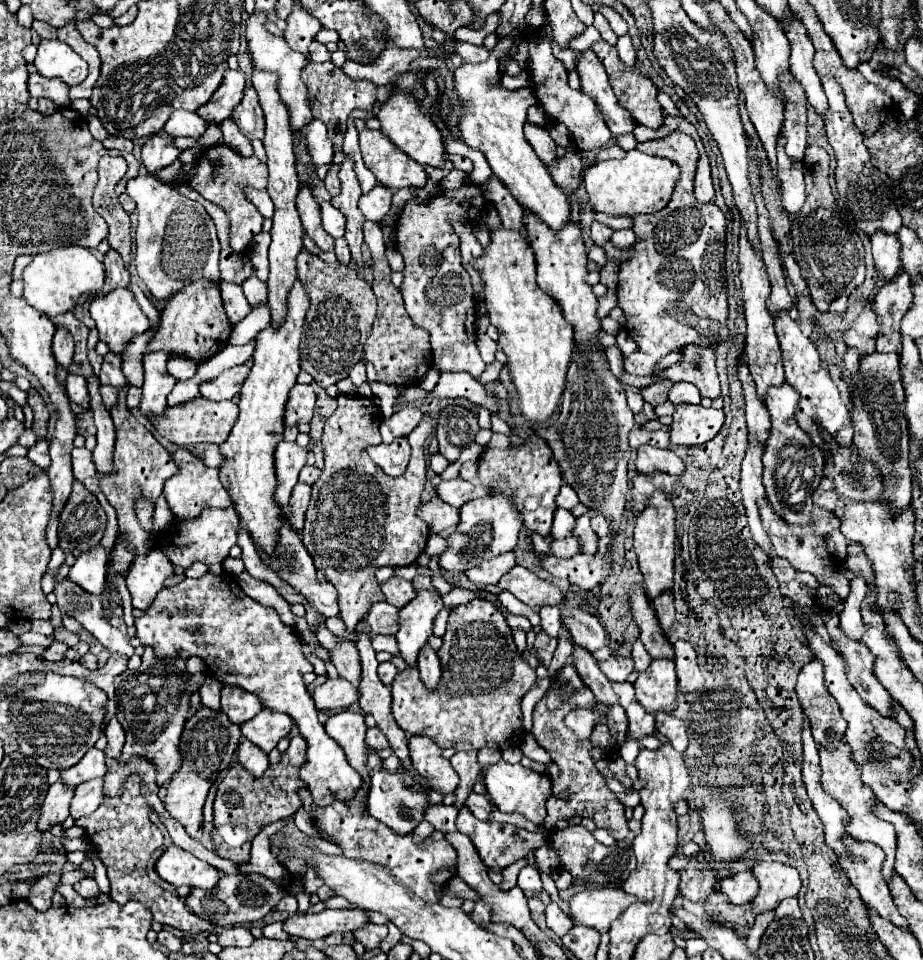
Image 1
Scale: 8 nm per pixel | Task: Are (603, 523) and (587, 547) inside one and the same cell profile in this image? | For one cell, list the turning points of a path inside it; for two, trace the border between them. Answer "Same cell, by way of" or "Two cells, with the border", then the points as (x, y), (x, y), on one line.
Two cells, with the border (591, 514), (591, 526), (593, 527), (593, 530), (595, 530), (595, 532), (599, 535), (600, 539)

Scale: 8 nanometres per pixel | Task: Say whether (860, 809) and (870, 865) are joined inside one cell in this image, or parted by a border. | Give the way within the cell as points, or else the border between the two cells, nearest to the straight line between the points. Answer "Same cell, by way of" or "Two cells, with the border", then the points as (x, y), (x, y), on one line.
Two cells, with the border (848, 837), (854, 838), (859, 842), (870, 842), (881, 848), (885, 853), (881, 874), (885, 882), (890, 885)

